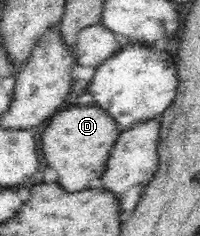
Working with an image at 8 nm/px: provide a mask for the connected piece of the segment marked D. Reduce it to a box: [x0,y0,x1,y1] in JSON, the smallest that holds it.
[42,106,120,193]

